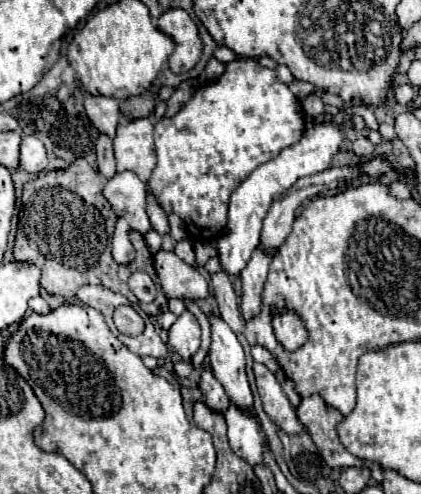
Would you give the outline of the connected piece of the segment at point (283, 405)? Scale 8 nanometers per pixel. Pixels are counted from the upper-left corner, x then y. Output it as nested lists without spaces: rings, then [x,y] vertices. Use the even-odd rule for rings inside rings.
[[[255,363],[253,365],[253,373],[255,373],[255,381],[257,381],[257,389],[259,389],[259,397],[261,397],[263,409],[269,415],[269,419],[277,427],[281,427],[287,435],[301,433],[303,425],[299,423],[297,413],[291,407],[289,399],[281,391],[281,385],[277,383],[275,375],[263,363]]]

